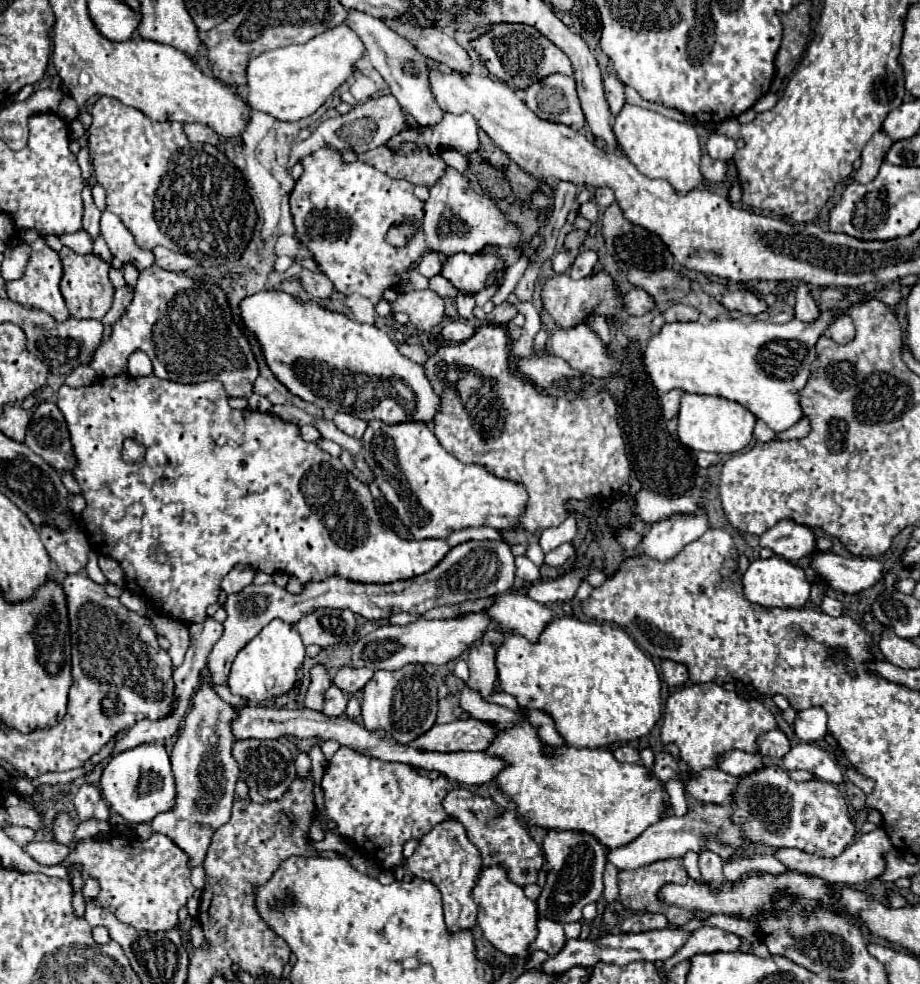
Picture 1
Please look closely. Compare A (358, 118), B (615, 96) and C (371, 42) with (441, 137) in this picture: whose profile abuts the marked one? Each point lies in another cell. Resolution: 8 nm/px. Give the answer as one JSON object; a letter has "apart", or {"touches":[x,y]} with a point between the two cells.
{"A":{"touches":[395,134]},"B":"apart","C":{"touches":[434,125]}}

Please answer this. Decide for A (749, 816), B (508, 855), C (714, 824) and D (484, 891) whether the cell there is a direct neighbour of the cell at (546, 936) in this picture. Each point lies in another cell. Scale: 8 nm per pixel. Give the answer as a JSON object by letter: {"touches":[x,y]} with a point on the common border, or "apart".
{"A":"apart","B":"apart","C":"apart","D":{"touches":[535,936]}}

